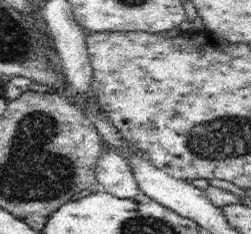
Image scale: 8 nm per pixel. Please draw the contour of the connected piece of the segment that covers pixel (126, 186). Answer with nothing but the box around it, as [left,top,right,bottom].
[95,146,141,199]

